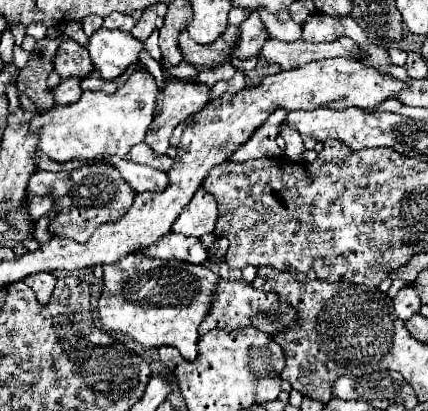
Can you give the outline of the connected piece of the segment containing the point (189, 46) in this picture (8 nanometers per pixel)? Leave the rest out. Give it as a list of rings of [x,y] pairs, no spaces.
[[[229,25],[227,31],[215,43],[209,43],[209,45],[199,45],[187,35],[187,31],[181,31],[179,51],[183,55],[183,61],[195,63],[195,65],[225,63],[223,55],[227,55],[227,47],[231,47],[231,43],[235,43],[235,31],[239,31],[239,27]]]

